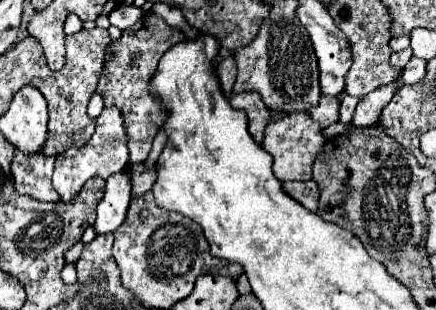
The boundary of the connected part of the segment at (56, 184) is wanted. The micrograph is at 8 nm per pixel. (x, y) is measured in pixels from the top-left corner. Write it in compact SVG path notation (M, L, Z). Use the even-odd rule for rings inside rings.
M111 106L101 112L101 116L97 118L95 134L83 148L69 148L57 156L55 172L53 172L53 188L59 192L61 200L67 202L81 190L81 186L89 178L99 176L107 180L111 174L123 170L127 164L129 164L129 150L127 150L127 132L125 132L123 114L119 108Z

